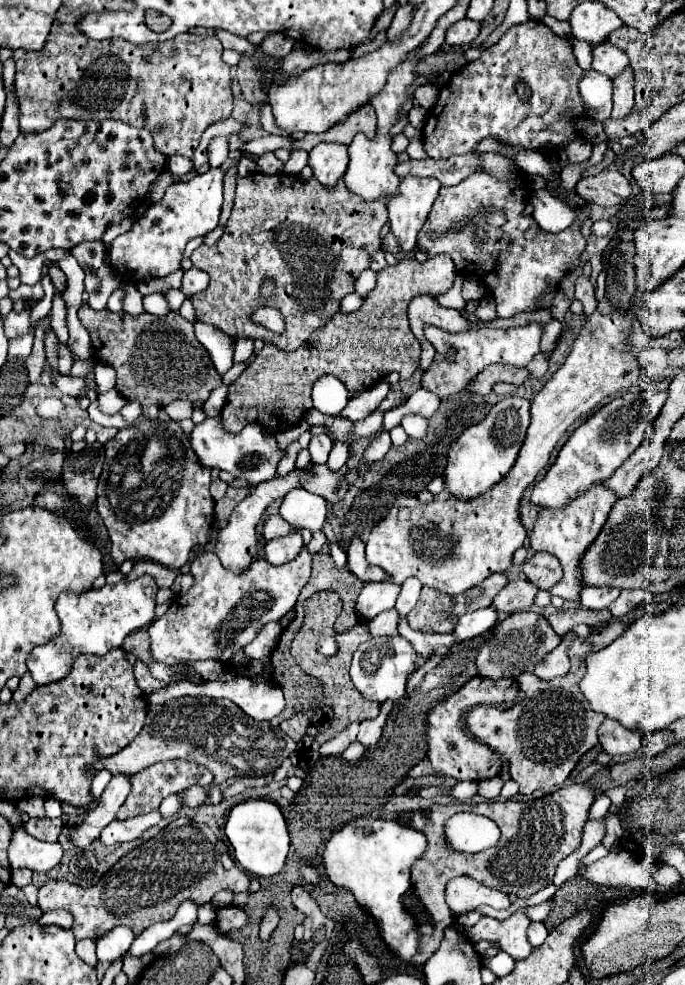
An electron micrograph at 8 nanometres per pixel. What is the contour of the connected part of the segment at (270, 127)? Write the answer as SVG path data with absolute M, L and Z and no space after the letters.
M265 103L265 105L261 105L259 109L261 109L261 123L263 123L263 129L265 129L267 133L283 135L283 137L285 137L285 131L283 131L283 129L279 129L279 127L277 127L277 123L275 123L275 119L273 119L273 115L269 115L271 105L269 105L269 103Z

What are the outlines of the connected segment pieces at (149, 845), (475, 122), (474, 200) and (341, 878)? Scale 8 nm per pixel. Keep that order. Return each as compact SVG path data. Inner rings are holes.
M177 817L159 831L157 837L127 853L95 887L81 889L67 881L47 881L47 885L39 889L39 909L69 911L75 919L75 939L99 939L117 925L127 925L139 935L153 923L169 921L183 901L189 899L195 905L205 905L219 889L229 889L233 893L247 891L249 875L243 869L225 869L221 865L215 833L207 825L195 823L189 817Z
M527 21L513 25L497 45L483 51L477 61L467 63L461 71L453 73L449 83L441 87L435 107L429 111L423 127L423 149L431 159L477 153L481 139L493 137L501 143L539 151L539 149L559 149L569 139L579 135L577 121L587 117L585 103L579 95L579 81L583 71L579 69L569 41L557 37L547 25L537 21ZM523 81L531 89L531 99L521 101L515 85Z
M479 169L457 187L441 187L439 197L435 199L435 205L429 213L429 219L421 229L421 235L417 237L417 247L427 253L427 259L445 253L453 259L455 269L459 273L465 273L465 263L473 265L473 271L479 277L479 281L483 281L485 287L489 287L497 303L497 315L503 319L509 319L521 311L539 309L543 295L559 287L563 277L567 277L571 271L579 267L579 259L585 251L585 237L581 235L581 225L583 221L591 219L589 205L579 209L577 219L565 231L545 233L539 229L533 215L523 213L529 203L529 195L531 189L529 183L525 183L523 175L511 177L511 181L499 181L493 175L487 175Z
M359 817L333 833L323 851L325 877L335 887L353 893L357 903L379 921L381 935L389 949L405 961L411 961L411 957L417 955L421 933L417 931L415 921L403 911L401 895L411 887L409 869L425 849L427 837L421 831L403 827L395 821Z

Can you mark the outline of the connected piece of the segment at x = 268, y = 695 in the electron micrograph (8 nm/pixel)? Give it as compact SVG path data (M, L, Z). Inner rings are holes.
M235 677L229 683L209 681L199 687L193 685L193 691L195 697L225 697L257 721L271 721L285 707L281 687L275 683L253 683L249 677Z

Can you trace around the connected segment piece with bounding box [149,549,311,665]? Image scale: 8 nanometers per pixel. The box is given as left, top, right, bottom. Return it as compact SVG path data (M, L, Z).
M303 549L293 561L279 567L267 563L265 559L255 559L255 563L247 567L247 571L233 573L221 567L215 553L205 551L201 557L193 561L191 575L193 575L193 585L189 587L189 591L177 597L167 609L167 613L149 625L151 653L157 661L163 661L167 665L175 665L179 661L205 661L205 659L215 659L215 661L219 659L223 663L229 663L229 659L233 659L237 649L243 649L257 637L263 625L279 621L285 613L289 613L295 607L295 601L311 575L311 555L307 549Z

